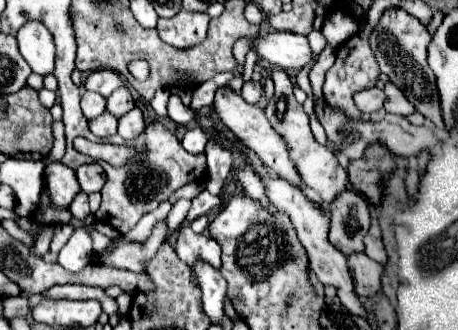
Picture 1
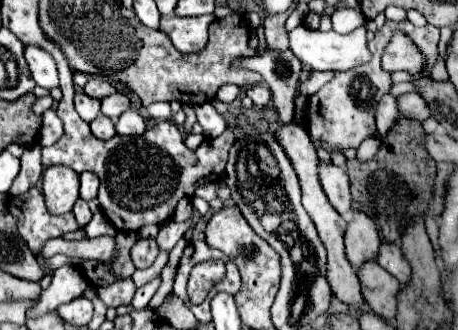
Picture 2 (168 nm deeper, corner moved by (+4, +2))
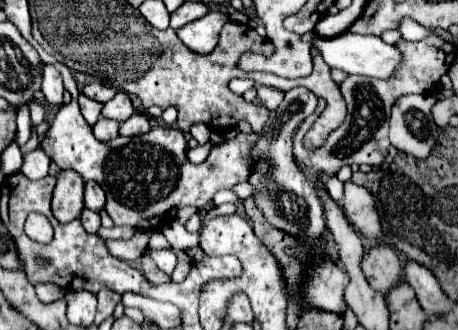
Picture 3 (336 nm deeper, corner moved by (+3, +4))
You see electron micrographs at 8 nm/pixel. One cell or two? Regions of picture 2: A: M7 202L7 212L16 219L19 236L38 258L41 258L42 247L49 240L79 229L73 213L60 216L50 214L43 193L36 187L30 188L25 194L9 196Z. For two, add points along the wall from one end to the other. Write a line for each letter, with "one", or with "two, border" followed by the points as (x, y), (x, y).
A: one

